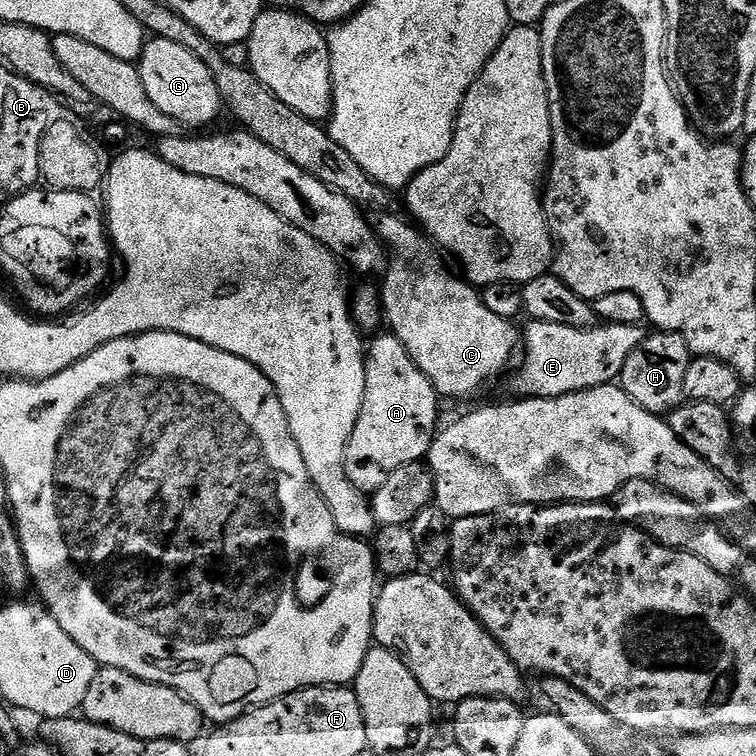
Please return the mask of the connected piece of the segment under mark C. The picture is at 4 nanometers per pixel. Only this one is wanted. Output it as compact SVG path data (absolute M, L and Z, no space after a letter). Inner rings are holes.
M384 214L374 227L384 243L385 249L391 253L388 270L382 277L382 303L384 320L393 336L406 346L406 354L414 358L418 370L430 378L436 395L441 398L449 396L452 400L464 400L475 394L479 388L496 380L508 368L512 355L517 355L522 344L522 336L516 332L516 324L511 320L498 318L498 314L484 304L483 295L467 279L455 276L448 269L445 253L411 219L402 220L398 216Z

